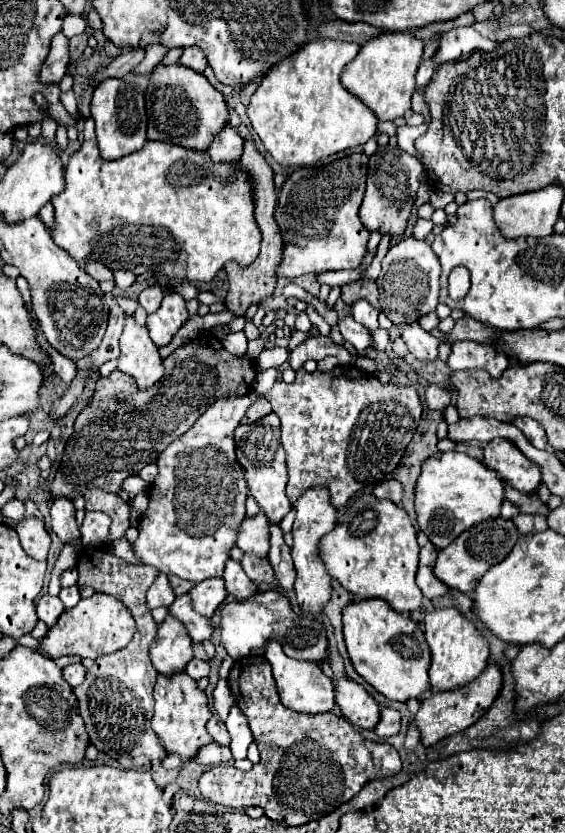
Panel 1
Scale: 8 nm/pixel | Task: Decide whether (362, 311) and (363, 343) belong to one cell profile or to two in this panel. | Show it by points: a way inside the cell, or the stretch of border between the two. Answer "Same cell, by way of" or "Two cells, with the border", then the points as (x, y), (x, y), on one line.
Two cells, with the border (350, 313), (353, 316), (353, 319), (357, 321), (357, 323), (364, 325), (371, 332)

